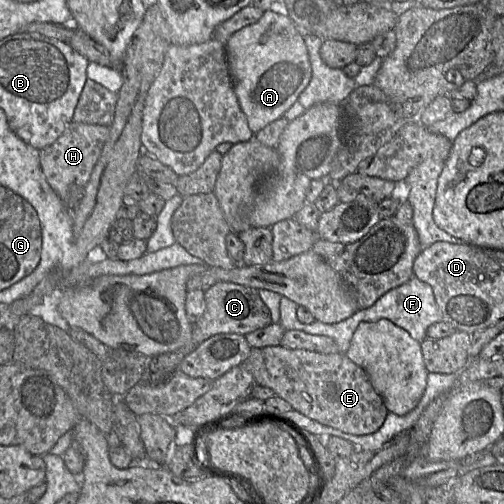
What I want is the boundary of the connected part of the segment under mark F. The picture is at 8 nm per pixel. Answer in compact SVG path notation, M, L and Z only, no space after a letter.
M412 276L406 283L388 291L371 307L359 309L351 317L338 323L326 324L315 320L311 324L304 324L297 318L297 307L298 305L294 301L282 296L280 300L279 324L285 330L300 330L312 335L330 337L338 346L339 353L343 354L348 350L352 336L361 322L376 322L380 319L388 319L406 330L413 339L421 343L427 338L426 331L428 327L442 321L442 314L436 303L432 287L415 276Z

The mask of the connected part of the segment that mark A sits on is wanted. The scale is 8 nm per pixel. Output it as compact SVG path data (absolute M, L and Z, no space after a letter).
M268 10L257 22L243 27L227 40L226 59L234 91L253 133L282 117L309 84L312 69L304 39L305 36L288 15Z

